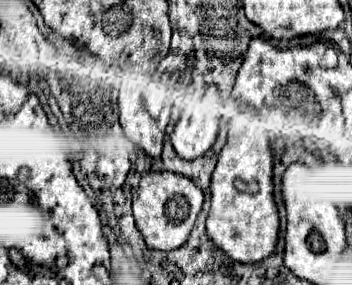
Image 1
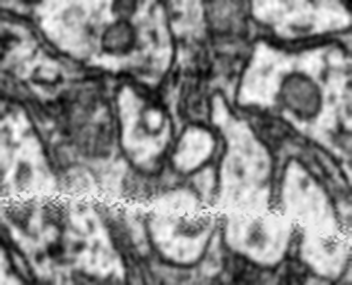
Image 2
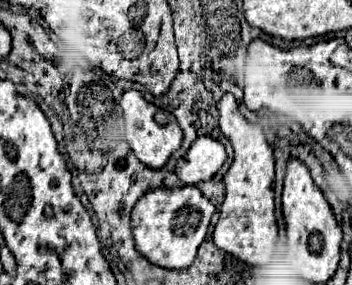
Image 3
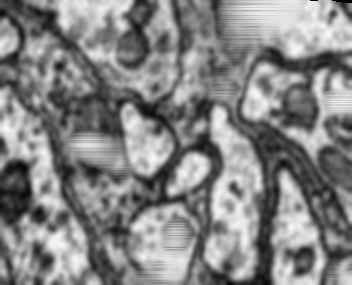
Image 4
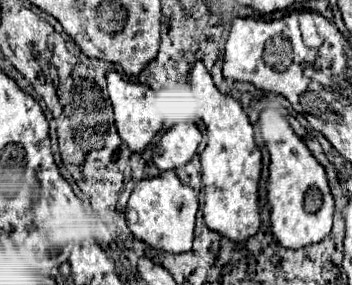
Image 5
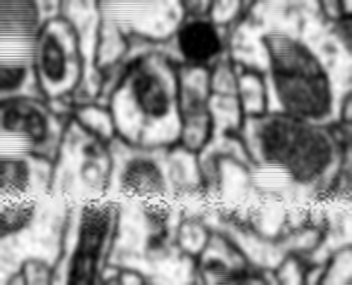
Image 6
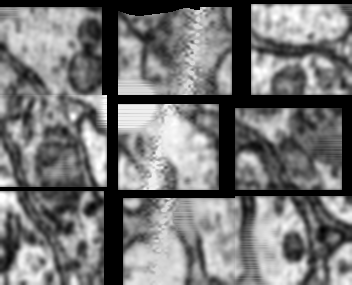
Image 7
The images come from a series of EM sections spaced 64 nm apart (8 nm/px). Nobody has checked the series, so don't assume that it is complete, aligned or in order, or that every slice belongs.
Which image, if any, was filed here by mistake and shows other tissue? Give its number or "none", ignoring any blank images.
6

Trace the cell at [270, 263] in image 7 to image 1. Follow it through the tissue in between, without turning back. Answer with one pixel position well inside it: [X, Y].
[317, 232]

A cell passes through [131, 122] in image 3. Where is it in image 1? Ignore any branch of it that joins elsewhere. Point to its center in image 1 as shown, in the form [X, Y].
[137, 126]

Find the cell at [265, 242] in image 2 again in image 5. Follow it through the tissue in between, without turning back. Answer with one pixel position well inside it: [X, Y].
[231, 164]

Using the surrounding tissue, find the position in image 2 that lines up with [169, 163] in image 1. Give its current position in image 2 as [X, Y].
[170, 176]

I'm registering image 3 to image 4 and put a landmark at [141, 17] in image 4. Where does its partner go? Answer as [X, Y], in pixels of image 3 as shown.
[139, 13]

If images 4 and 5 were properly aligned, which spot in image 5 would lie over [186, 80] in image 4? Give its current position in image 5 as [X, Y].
[169, 47]

